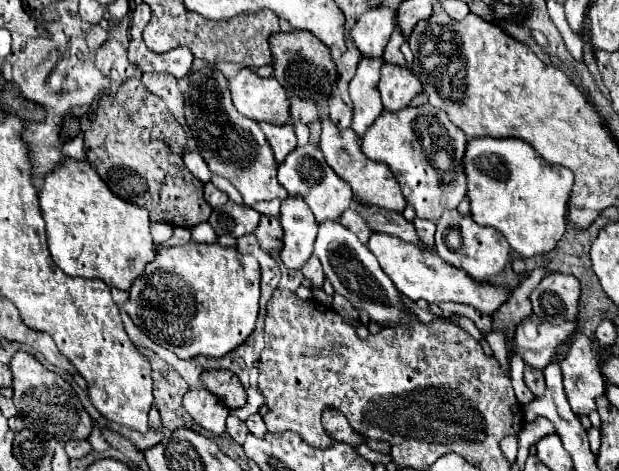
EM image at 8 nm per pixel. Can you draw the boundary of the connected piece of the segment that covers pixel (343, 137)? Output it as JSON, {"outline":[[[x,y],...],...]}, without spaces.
{"outline":[[[327,116],[321,118],[321,140],[319,140],[319,148],[325,154],[327,164],[345,180],[349,182],[349,186],[353,188],[353,192],[359,196],[359,200],[363,204],[377,204],[381,208],[387,210],[395,210],[395,212],[403,212],[407,206],[407,200],[399,188],[399,182],[395,180],[393,172],[387,168],[387,164],[383,162],[373,162],[367,160],[367,156],[363,156],[361,152],[361,138],[355,136],[355,130],[351,128],[337,128]]]}

